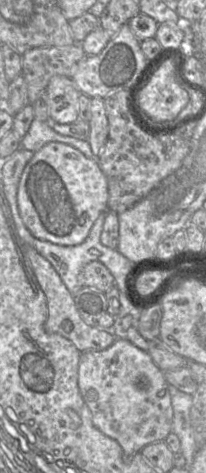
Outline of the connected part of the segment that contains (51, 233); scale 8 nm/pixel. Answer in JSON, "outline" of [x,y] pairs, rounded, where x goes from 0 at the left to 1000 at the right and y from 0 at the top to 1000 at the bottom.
{"outline":[[[243,300],[165,323],[97,374],[83,406],[92,455],[146,493],[199,507],[345,520],[398,514],[456,469],[519,446],[524,385],[476,340],[417,332],[369,313],[282,300]]]}

